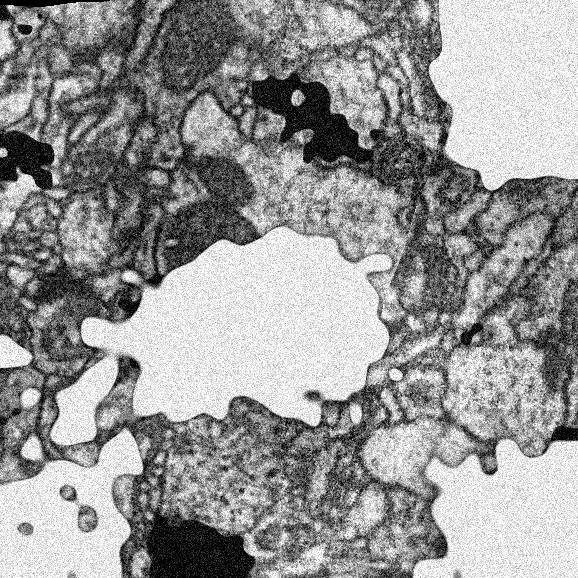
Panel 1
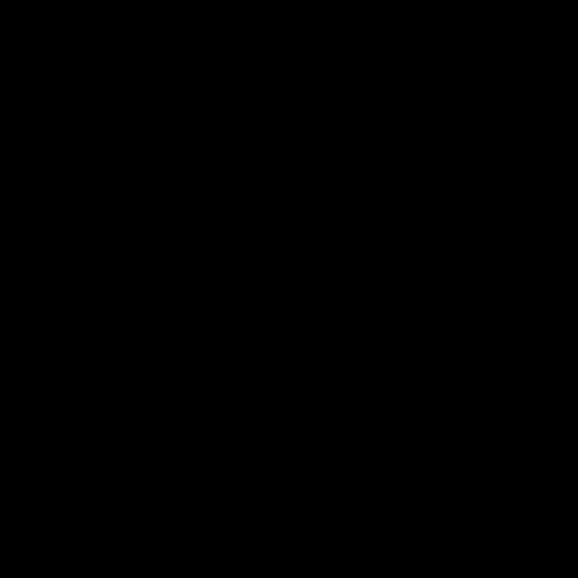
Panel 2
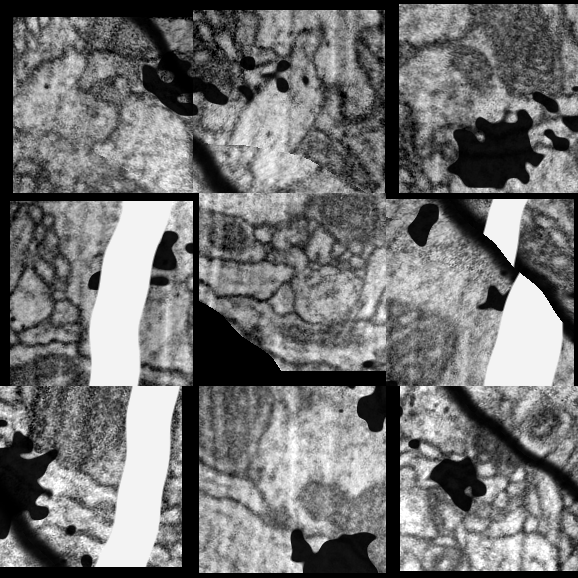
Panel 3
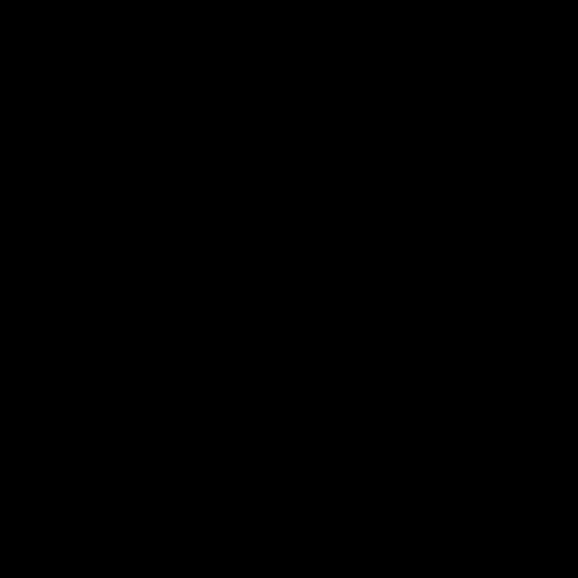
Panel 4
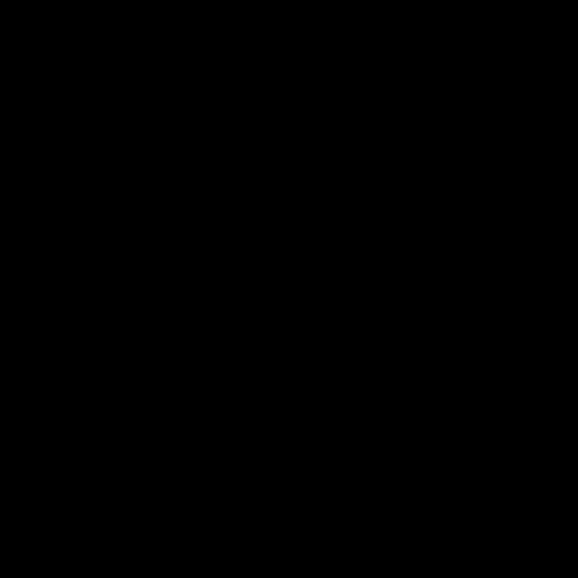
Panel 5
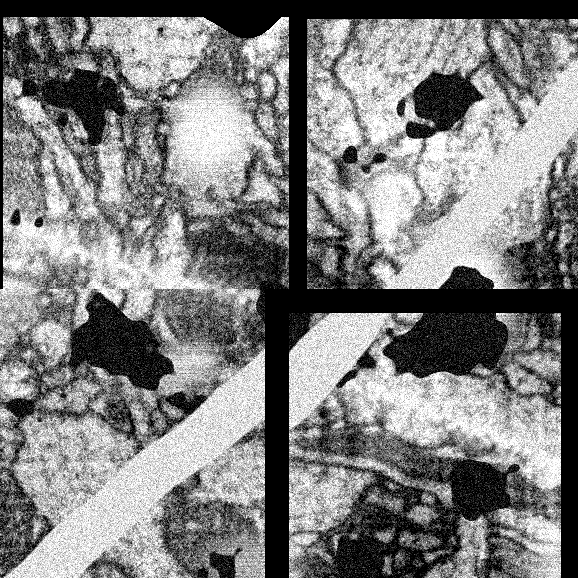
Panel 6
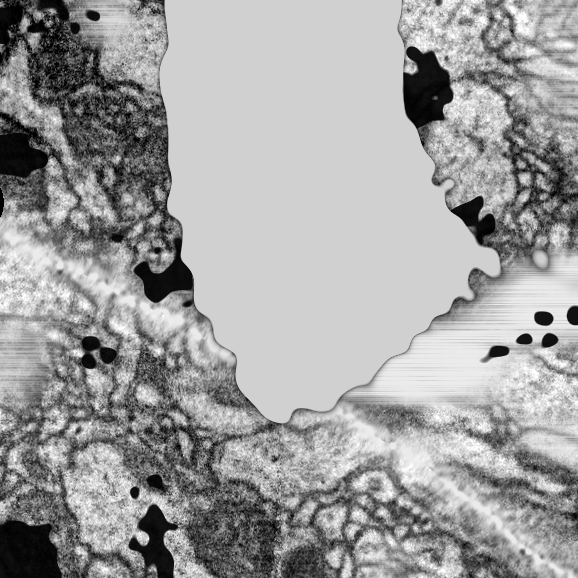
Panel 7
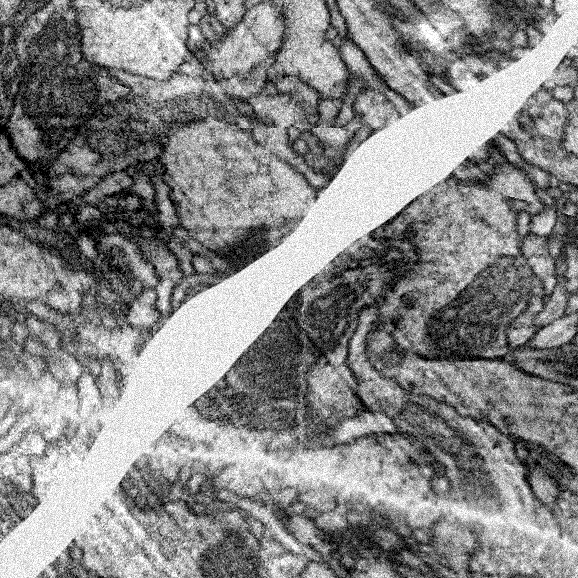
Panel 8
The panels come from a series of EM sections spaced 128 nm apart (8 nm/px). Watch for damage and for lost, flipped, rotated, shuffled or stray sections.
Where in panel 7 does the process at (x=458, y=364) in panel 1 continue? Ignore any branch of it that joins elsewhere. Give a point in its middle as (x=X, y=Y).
(x=127, y=501)

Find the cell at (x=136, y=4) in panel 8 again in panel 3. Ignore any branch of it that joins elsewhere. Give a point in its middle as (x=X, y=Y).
(x=49, y=121)

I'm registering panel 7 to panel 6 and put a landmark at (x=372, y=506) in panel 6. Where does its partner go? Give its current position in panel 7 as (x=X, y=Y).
(x=374, y=462)

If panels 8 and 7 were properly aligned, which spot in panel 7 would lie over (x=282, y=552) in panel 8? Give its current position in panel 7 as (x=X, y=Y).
(x=293, y=545)

